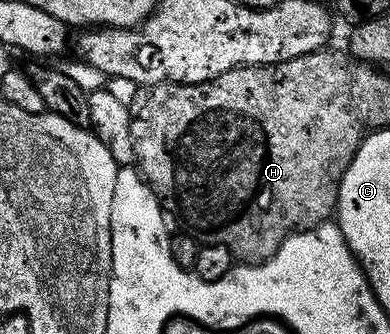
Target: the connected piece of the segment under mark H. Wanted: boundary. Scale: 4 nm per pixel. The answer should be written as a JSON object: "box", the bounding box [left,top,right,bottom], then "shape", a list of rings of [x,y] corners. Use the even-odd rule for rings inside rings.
{"box":[130,51,364,264],"shape":[[[330,51],[309,52],[300,58],[292,58],[279,64],[247,64],[245,68],[233,68],[222,72],[215,80],[205,80],[203,84],[167,82],[139,87],[138,93],[130,103],[130,125],[137,171],[146,185],[153,190],[154,197],[163,209],[171,217],[174,215],[176,219],[183,220],[187,224],[185,227],[199,241],[208,246],[225,248],[235,261],[261,264],[263,260],[276,254],[276,250],[287,236],[292,236],[295,232],[306,232],[318,224],[327,223],[335,215],[342,175],[348,170],[356,150],[362,144],[364,128],[358,123],[358,115],[350,98],[352,66],[350,62],[346,62],[347,53]]]}

